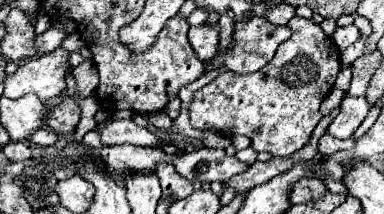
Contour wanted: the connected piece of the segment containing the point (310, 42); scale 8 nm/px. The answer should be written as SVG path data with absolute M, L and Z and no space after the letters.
M293 17L287 25L291 27L293 35L279 45L275 57L261 71L249 75L237 75L233 71L225 71L195 93L193 103L189 107L191 125L195 129L201 131L213 129L221 135L245 135L251 139L251 147L255 151L267 151L277 157L291 155L309 141L311 131L321 119L319 103L333 89L333 83L341 69L341 51L337 49L333 39L327 37L323 29L311 19Z

